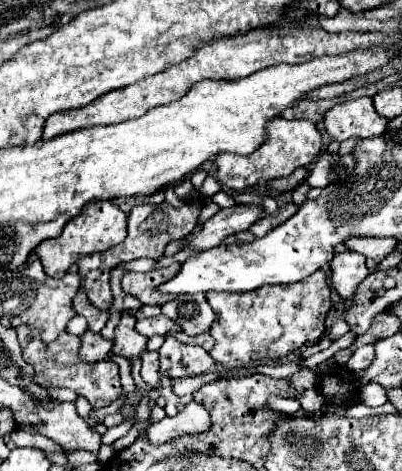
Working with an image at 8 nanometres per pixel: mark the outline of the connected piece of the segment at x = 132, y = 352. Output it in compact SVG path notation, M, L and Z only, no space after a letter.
M121 314L119 324L115 326L115 344L113 344L113 354L115 356L139 356L147 348L147 338L135 330L137 318L131 314Z

